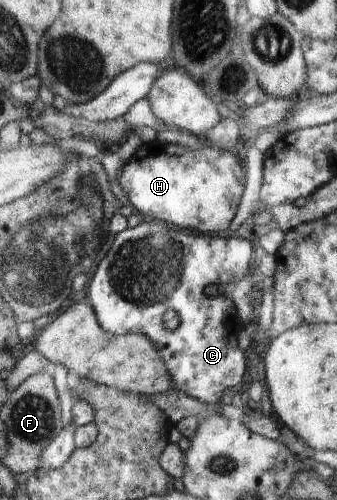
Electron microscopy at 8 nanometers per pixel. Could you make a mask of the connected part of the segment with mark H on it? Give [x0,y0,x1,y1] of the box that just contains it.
[117,143,245,235]

